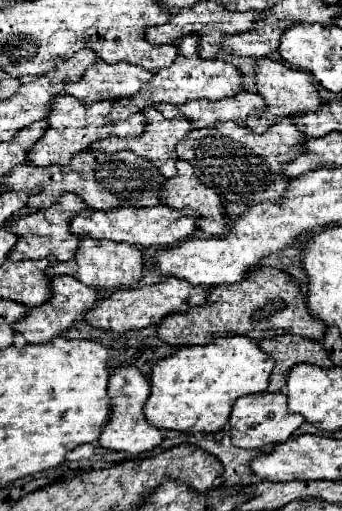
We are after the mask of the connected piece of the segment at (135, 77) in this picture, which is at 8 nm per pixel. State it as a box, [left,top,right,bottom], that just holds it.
[64,63,150,105]

